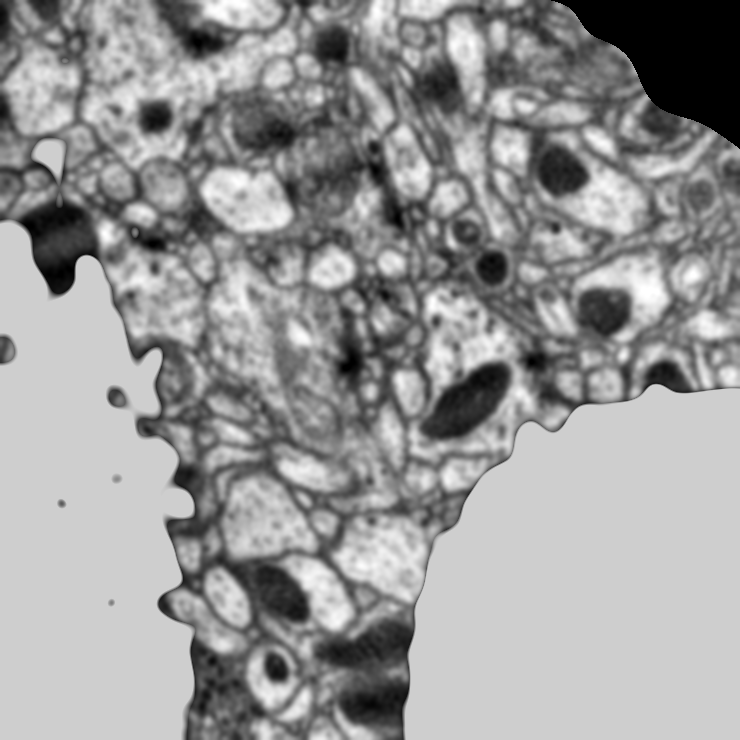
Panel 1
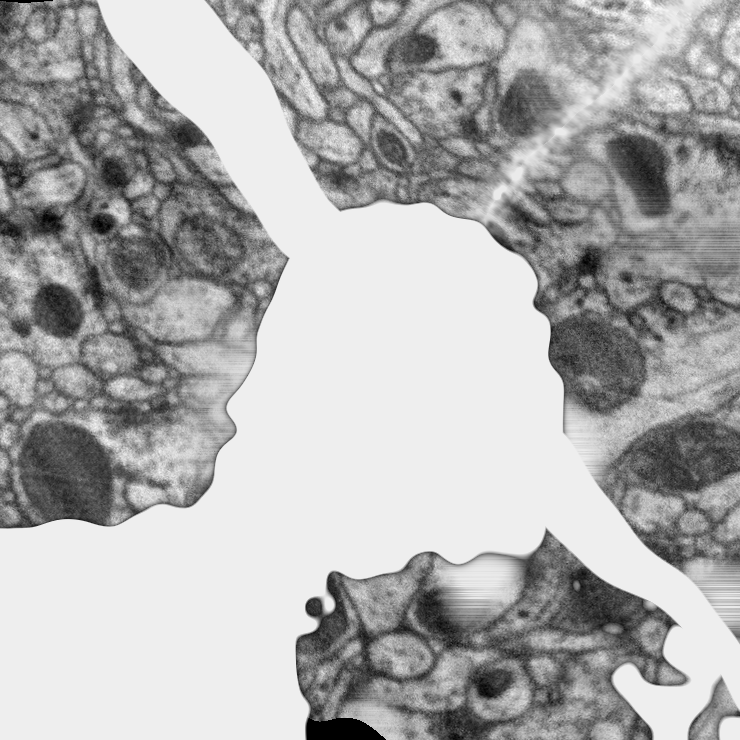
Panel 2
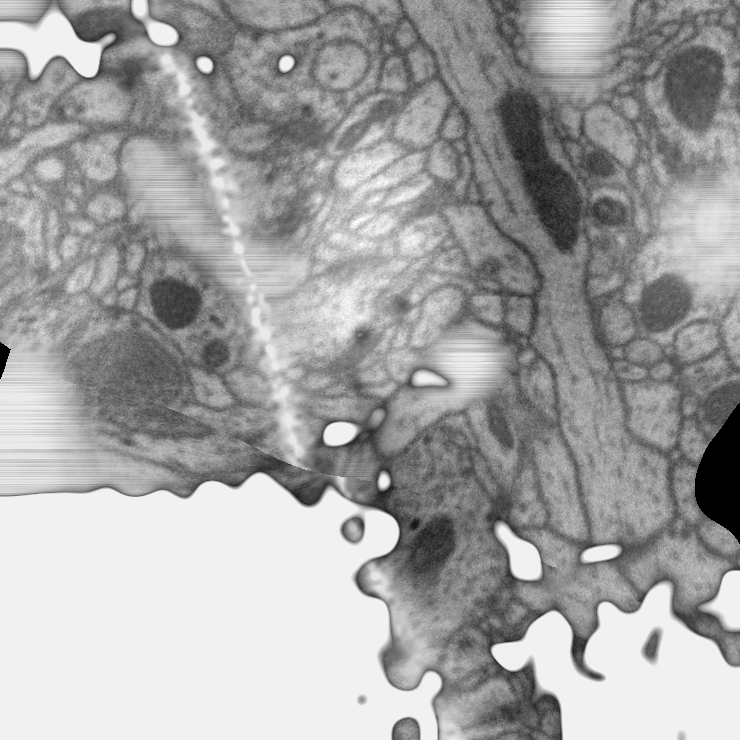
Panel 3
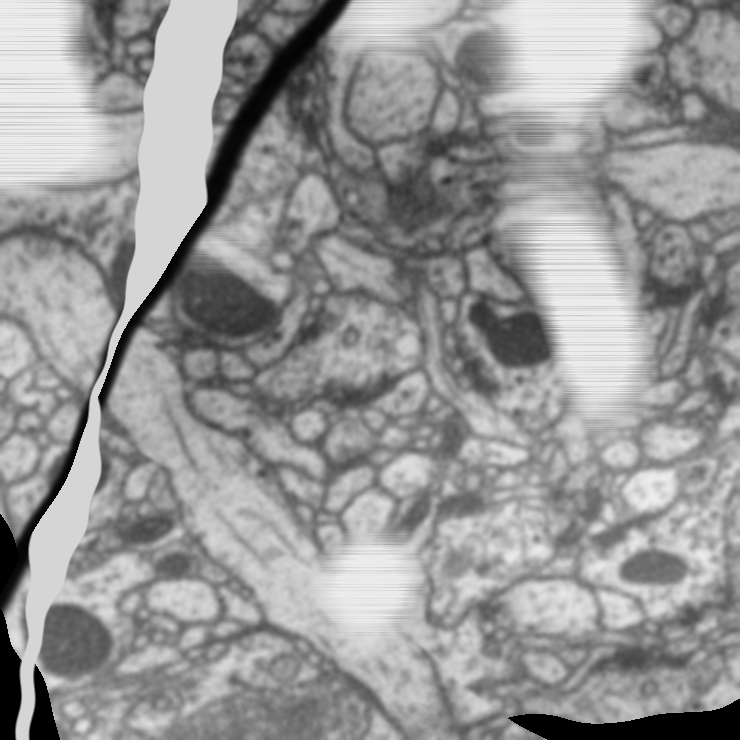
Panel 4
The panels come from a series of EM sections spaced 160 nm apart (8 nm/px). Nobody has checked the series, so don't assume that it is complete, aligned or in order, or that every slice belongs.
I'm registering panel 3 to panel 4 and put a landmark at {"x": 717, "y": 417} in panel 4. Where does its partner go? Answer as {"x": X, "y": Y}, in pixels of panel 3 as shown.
{"x": 33, "y": 163}

